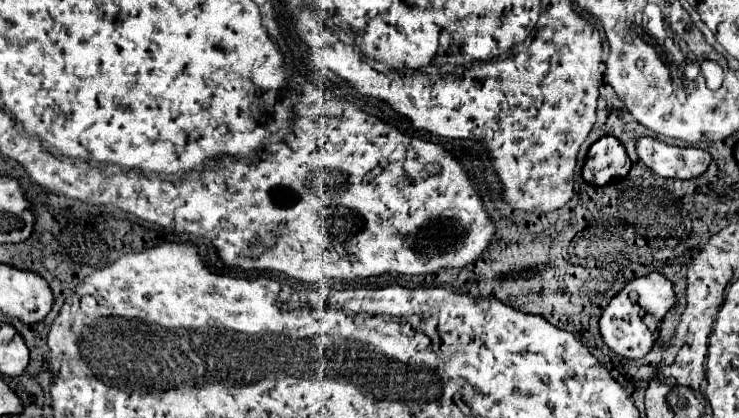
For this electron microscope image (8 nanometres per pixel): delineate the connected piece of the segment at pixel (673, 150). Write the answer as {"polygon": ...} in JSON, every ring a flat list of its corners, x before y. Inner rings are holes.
{"polygon":[[641,136,635,144,641,162,663,178,689,180,703,174,711,162,709,152,695,146,671,146,663,140]]}

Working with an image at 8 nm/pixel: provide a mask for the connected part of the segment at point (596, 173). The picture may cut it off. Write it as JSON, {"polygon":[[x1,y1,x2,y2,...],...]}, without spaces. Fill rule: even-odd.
{"polygon":[[603,136,589,148,581,174,587,184,607,186,625,178,629,168,631,160,625,146,613,136]]}

